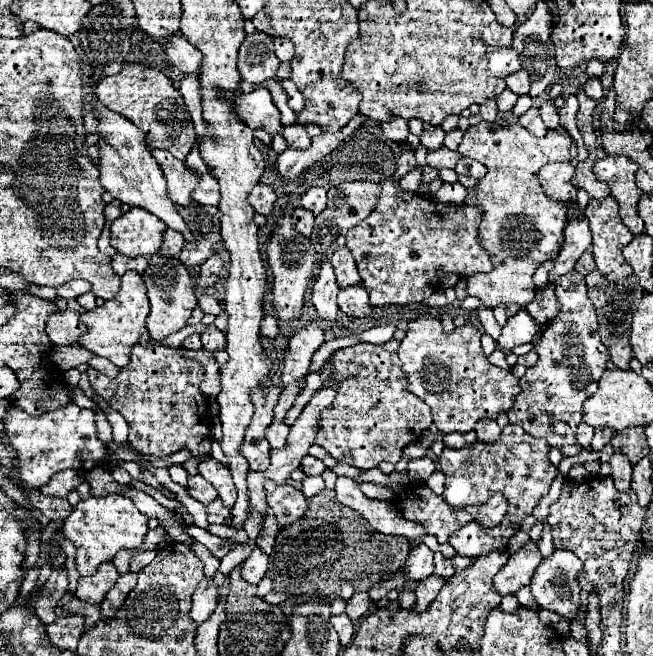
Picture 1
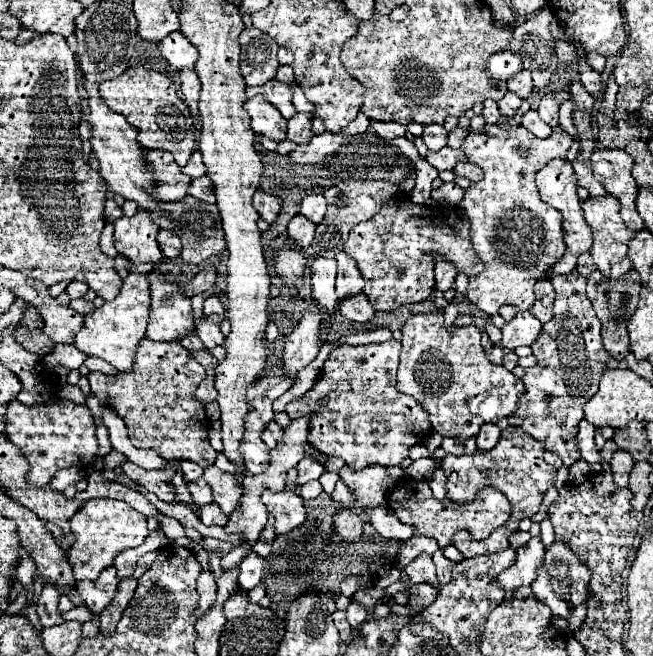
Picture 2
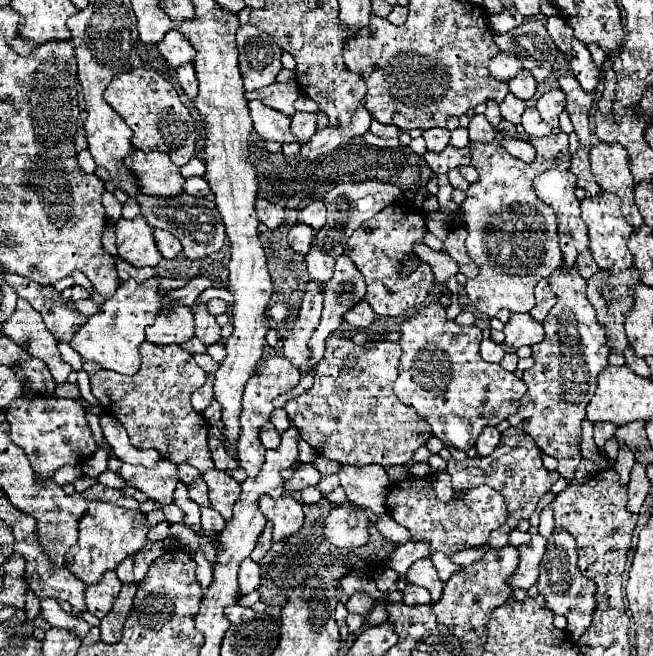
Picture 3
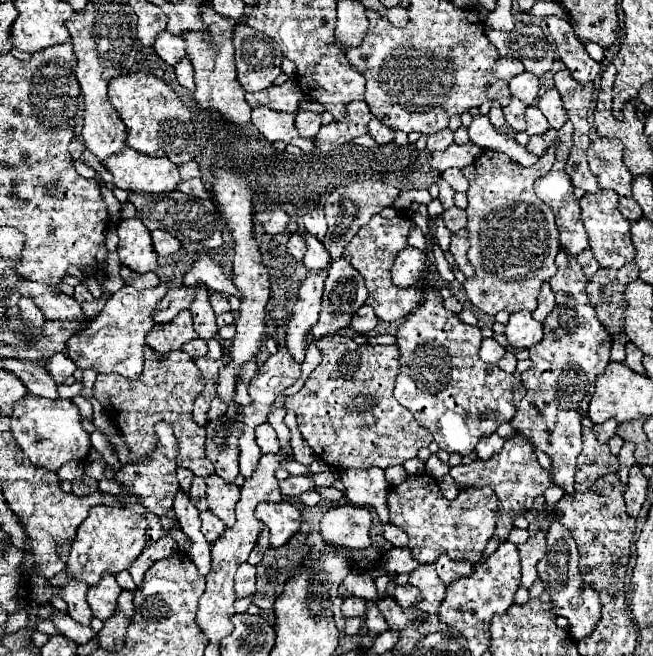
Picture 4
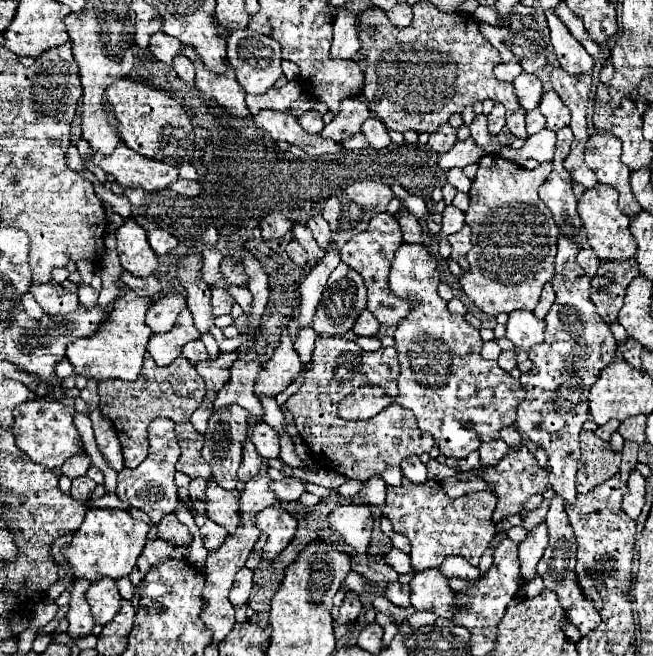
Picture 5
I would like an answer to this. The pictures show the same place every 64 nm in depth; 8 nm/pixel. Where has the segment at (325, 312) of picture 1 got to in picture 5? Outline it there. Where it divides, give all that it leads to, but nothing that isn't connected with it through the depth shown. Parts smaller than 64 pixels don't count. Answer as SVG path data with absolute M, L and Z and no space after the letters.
M294 224L292 226L292 234L294 234L294 238L302 244L302 248L308 252L308 260L316 260L316 262L320 262L322 260L322 250L318 250L318 244L314 242L314 236L312 236L312 232L308 230L308 226L306 224Z

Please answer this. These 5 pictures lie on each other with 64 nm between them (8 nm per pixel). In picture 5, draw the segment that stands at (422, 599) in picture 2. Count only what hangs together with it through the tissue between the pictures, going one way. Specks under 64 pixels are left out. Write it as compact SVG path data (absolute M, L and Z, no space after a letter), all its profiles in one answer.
M392 582L386 586L384 590L384 596L396 604L396 606L402 606L402 608L408 608L410 606L410 588L400 584L400 582Z

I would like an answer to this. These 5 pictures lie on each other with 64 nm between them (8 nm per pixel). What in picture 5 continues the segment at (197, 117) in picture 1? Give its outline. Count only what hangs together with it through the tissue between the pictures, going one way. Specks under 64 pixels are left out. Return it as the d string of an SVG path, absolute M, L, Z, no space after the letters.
M178 54L176 58L174 58L174 70L178 72L178 76L186 82L186 84L194 84L194 64L184 56L184 54Z

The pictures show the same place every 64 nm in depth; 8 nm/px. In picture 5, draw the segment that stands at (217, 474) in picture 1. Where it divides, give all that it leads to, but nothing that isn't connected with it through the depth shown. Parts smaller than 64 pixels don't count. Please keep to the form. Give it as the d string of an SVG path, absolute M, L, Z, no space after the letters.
M208 482L206 490L206 516L226 528L228 534L234 534L240 526L240 492L238 490L222 490Z

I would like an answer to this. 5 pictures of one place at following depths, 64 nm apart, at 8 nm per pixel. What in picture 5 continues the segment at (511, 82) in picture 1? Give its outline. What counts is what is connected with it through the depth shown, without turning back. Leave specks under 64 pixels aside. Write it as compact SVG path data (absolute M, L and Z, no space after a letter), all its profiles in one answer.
M522 72L512 84L516 88L518 100L520 100L520 104L522 104L524 110L534 110L540 104L540 98L542 98L542 82L540 82L540 78L536 74Z

